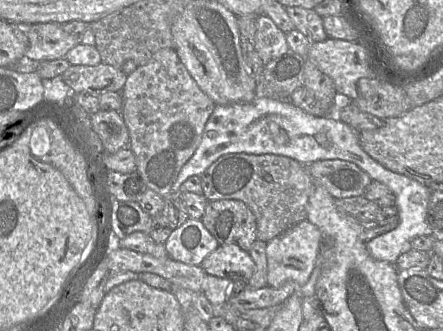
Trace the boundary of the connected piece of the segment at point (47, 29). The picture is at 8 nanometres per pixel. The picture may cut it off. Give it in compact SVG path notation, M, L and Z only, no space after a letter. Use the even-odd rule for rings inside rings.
M38 23L25 28L29 47L24 57L33 62L63 58L78 44L58 23Z

